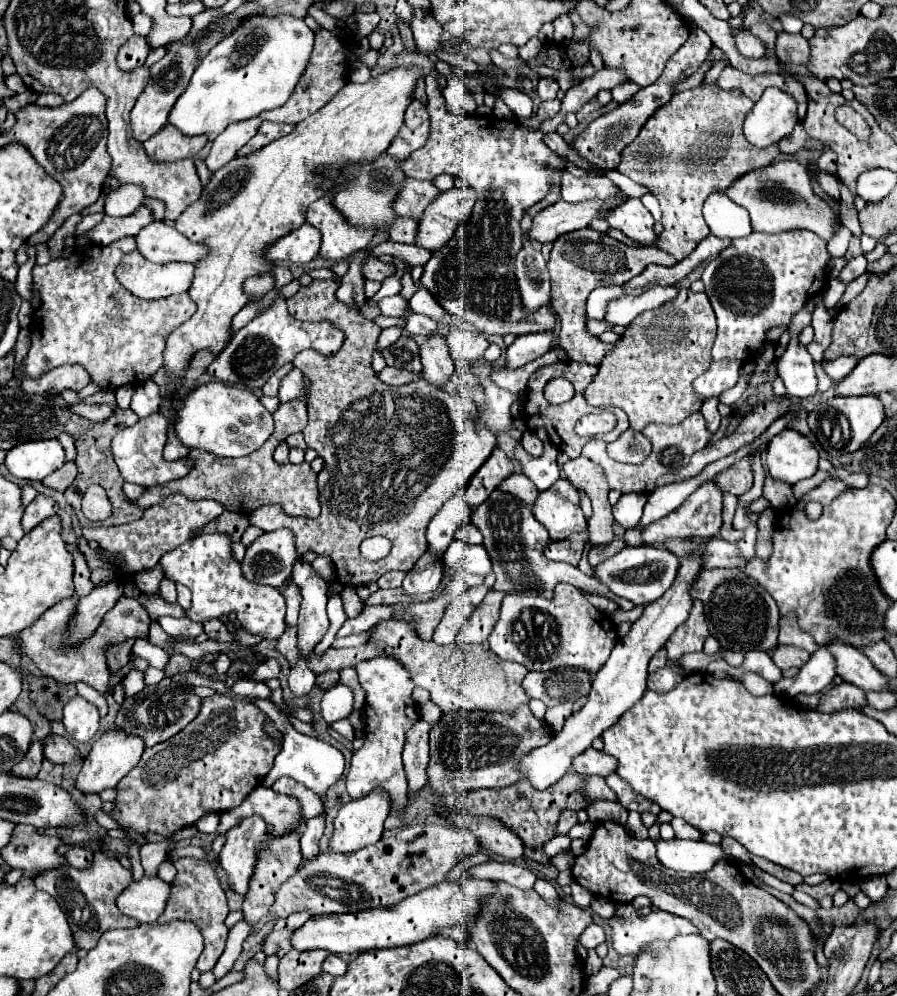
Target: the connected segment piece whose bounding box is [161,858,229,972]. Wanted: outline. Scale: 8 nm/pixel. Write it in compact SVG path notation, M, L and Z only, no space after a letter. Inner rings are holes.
M179 858L173 864L177 868L177 876L171 882L171 900L169 900L169 904L163 912L161 922L187 918L187 920L193 920L203 930L205 950L197 960L197 970L207 972L217 964L217 960L219 960L219 956L225 948L225 940L229 936L229 928L225 926L225 918L229 914L227 896L225 896L225 890L221 886L221 882L219 882L217 866L213 862L197 860L197 858Z

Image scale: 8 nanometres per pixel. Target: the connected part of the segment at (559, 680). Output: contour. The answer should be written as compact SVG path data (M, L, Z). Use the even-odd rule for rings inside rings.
M563 668L553 672L529 672L521 686L529 698L537 698L545 702L545 706L557 706L561 702L587 696L591 680L585 672Z

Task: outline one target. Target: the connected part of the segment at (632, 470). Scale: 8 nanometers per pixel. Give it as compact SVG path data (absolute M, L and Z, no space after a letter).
M697 412L689 418L685 418L681 424L675 424L675 426L669 426L669 424L651 423L643 429L643 434L651 440L653 452L651 456L639 464L639 466L633 466L633 464L621 464L621 462L615 462L613 458L609 458L607 454L607 442L603 440L589 440L583 448L583 456L587 456L589 460L593 460L597 466L603 468L603 476L609 484L611 490L621 490L623 494L627 492L641 492L641 494L649 494L655 490L655 484L661 476L665 474L677 474L683 466L687 466L691 462L691 456L699 450L703 450L711 438L713 438L713 432L707 428L707 422L705 418Z

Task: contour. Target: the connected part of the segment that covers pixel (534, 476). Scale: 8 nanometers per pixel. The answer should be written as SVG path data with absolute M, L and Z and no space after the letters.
M550 440L544 442L544 451L541 458L529 456L529 454L523 450L521 444L515 448L515 460L521 464L523 474L525 474L539 490L551 488L551 484L559 478L559 468L557 468L557 462L555 462L557 454L559 454L559 450Z

